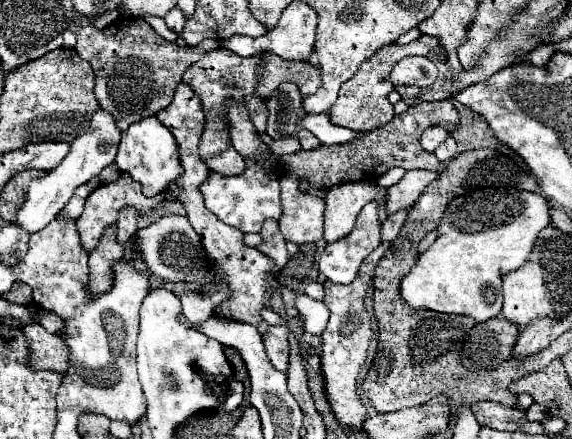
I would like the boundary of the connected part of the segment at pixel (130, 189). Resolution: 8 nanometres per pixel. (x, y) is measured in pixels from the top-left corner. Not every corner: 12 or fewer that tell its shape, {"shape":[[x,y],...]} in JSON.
{"shape":[[129,174],[99,186],[77,220],[81,244],[95,248],[123,206],[145,216],[165,194],[147,198]]}

